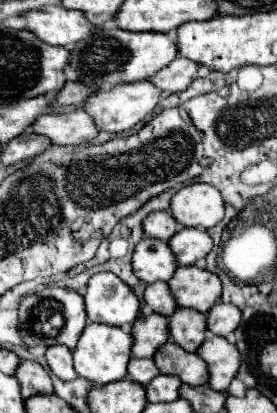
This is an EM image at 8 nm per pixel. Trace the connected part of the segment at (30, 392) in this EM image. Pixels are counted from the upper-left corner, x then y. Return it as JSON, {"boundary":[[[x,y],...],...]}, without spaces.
{"boundary":[[[22,361],[16,377],[22,385],[22,397],[34,397],[34,395],[52,395],[54,387],[52,387],[52,379],[48,375],[48,371],[36,363],[36,361]]]}

